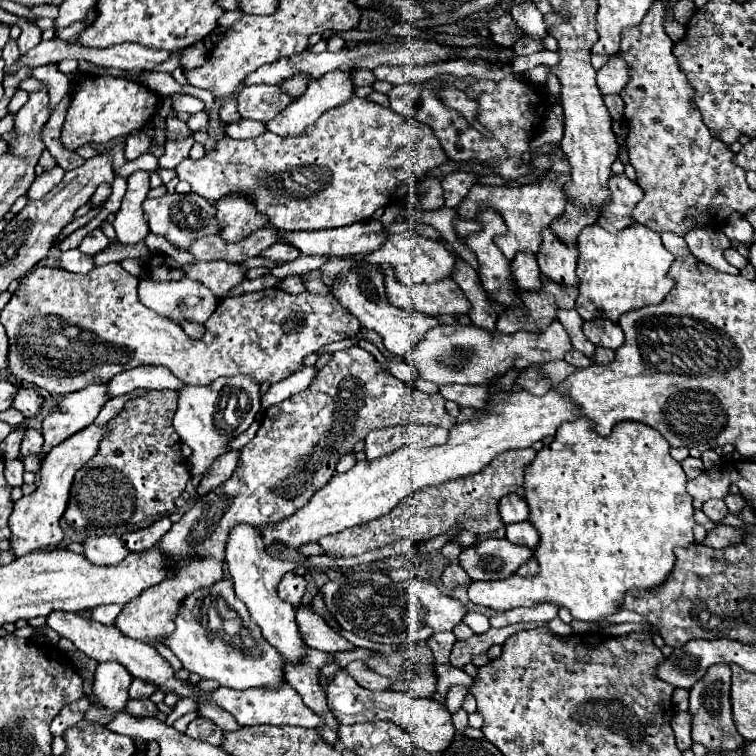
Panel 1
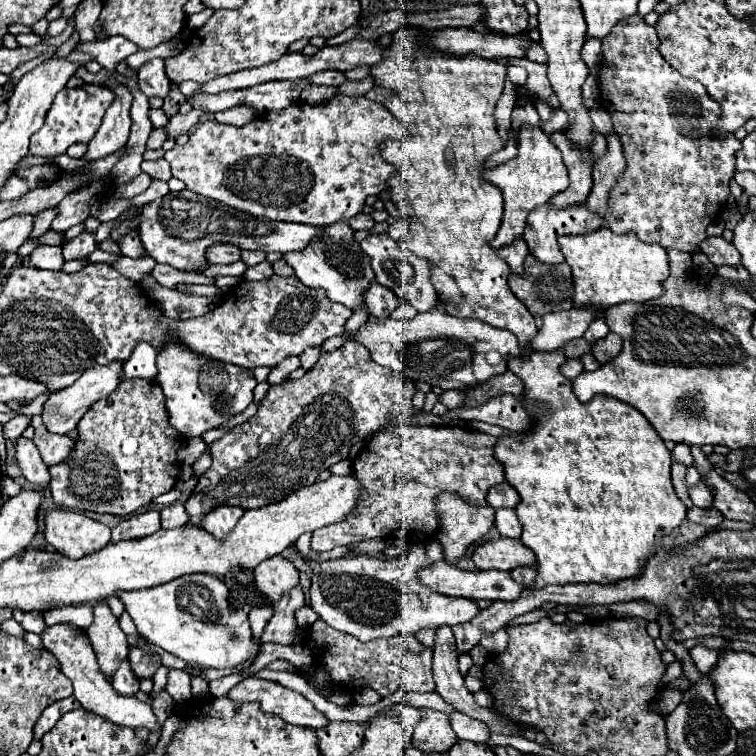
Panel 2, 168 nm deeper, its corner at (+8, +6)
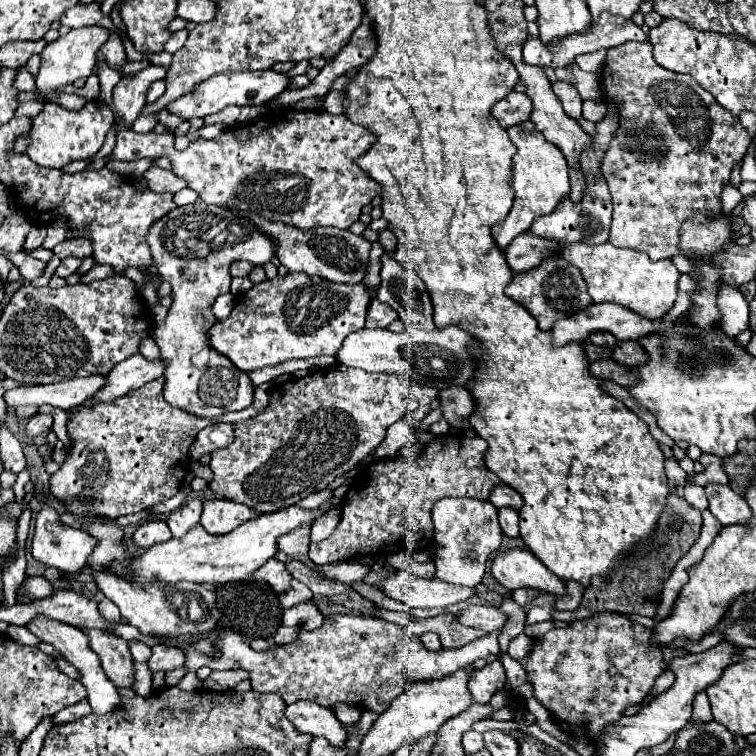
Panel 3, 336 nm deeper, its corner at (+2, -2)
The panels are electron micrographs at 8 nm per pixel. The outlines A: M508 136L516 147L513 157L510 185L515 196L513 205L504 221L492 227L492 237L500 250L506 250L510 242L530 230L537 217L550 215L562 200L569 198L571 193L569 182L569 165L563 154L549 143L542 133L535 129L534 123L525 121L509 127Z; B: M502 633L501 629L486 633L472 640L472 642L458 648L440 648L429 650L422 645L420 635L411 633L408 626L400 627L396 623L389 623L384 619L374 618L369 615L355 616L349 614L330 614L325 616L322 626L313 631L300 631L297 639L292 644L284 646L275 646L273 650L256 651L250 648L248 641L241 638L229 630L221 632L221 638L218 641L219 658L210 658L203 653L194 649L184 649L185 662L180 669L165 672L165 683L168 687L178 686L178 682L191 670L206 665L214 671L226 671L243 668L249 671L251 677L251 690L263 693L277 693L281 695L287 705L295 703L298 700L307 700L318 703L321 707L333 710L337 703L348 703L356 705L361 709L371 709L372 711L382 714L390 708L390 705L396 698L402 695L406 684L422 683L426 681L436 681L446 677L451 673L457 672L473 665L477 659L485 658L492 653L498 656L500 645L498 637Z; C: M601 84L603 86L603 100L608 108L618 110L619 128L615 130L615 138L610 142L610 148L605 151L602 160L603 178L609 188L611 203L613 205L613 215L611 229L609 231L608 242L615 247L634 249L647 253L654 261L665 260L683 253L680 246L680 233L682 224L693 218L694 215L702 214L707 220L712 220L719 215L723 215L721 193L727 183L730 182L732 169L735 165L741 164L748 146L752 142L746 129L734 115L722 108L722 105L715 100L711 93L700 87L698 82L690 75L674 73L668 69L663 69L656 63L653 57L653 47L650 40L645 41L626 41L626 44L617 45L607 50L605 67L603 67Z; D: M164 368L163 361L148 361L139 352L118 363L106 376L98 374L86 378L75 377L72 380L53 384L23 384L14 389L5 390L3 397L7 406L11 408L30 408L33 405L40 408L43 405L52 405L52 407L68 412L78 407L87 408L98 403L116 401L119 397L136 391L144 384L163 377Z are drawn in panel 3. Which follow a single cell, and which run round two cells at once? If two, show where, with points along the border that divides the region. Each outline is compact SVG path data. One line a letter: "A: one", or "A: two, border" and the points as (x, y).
A: one
B: one
C: one
D: two, border (105, 376), (104, 383), (77, 406)

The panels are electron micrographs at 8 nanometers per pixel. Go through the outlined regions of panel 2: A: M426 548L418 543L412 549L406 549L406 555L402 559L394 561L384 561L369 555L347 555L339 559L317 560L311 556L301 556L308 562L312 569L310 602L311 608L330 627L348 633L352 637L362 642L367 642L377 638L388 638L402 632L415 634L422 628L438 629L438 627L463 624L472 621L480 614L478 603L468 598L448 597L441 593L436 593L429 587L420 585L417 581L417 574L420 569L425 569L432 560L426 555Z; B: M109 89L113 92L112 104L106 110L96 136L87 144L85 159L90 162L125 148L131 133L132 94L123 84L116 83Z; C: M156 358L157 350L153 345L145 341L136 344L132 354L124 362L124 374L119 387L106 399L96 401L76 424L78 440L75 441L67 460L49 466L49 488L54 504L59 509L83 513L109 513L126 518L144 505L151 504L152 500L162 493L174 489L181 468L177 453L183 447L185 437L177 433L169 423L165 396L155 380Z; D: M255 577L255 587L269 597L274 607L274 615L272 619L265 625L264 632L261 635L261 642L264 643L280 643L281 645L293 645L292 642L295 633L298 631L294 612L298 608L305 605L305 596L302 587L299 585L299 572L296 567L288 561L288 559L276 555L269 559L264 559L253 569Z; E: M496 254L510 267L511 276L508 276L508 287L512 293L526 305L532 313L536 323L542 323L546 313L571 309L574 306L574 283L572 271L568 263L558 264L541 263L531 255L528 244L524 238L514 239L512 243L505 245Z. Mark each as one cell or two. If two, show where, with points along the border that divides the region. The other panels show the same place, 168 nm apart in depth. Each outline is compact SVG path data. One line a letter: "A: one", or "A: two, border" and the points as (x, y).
A: one
B: one
C: two, border (154, 379), (147, 380), (133, 376), (122, 380)
D: two, border (298, 584), (287, 589), (272, 603)
E: two, border (530, 254), (523, 260), (523, 271), (511, 274)

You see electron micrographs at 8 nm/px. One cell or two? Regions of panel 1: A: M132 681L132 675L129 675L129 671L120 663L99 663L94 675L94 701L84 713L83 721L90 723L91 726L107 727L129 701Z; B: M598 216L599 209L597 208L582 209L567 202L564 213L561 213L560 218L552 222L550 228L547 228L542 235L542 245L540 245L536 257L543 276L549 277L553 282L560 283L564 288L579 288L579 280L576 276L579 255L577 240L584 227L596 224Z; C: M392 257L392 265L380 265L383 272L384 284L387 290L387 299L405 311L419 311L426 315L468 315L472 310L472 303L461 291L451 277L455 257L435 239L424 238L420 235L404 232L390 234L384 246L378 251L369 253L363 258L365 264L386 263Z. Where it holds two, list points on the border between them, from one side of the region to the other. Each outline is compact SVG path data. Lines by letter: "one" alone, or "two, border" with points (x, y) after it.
A: one
B: two, border (550, 228), (550, 231), (566, 245), (576, 247)
C: two, border (392, 265), (391, 267), (395, 275), (407, 284), (433, 282), (445, 276), (450, 276)

